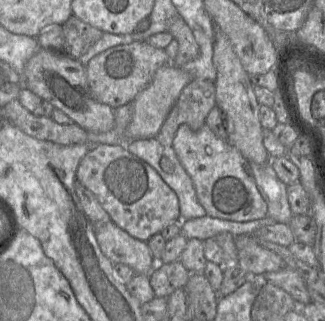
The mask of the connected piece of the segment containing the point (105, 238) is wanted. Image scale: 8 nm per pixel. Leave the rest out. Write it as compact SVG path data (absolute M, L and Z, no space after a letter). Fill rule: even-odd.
M111 220L93 225L102 253L113 264L125 264L136 274L149 276L158 262L154 260L146 241L132 237Z

